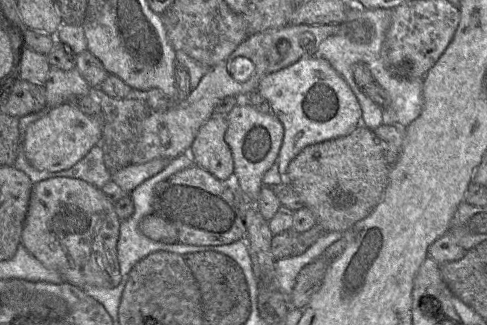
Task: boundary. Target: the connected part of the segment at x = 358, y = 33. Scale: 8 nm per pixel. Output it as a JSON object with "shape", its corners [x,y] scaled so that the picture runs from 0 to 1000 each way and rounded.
{"shape":[[[735,62],[649,80],[591,74],[511,108],[466,178],[464,215],[472,218],[472,237],[480,237],[478,262],[497,265],[501,292],[509,295],[526,277],[544,234],[587,209],[616,182],[645,172],[661,126],[690,105],[719,111],[737,132],[754,129],[760,117],[756,83]]]}

